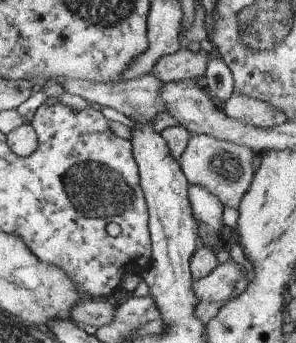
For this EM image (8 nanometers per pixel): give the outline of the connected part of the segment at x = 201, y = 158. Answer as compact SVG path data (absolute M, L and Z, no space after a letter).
M196 134L190 135L187 148L178 157L178 163L190 184L203 186L207 192L215 194L225 207L239 210L241 199L254 177L253 157L255 152L248 146L206 134Z

